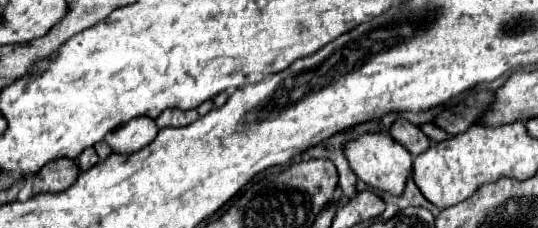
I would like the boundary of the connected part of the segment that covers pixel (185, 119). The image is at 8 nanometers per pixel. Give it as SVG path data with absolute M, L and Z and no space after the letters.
M208 100L202 106L198 106L196 110L164 110L164 114L160 114L160 118L156 118L158 128L164 126L188 126L194 120L198 120L200 116L208 114L214 108L214 102Z

